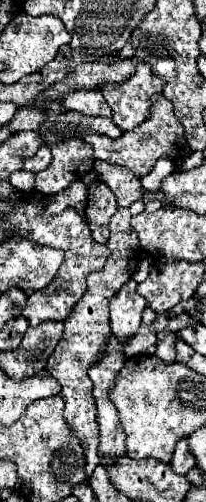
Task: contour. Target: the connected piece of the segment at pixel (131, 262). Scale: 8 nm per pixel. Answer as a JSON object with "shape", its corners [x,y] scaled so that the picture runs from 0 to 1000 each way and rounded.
{"shape":[[[461,319],[451,327],[461,347],[481,347],[481,359],[500,359],[539,382],[568,394],[568,422],[549,426],[539,442],[529,442],[529,458],[539,458],[539,474],[519,482],[529,494],[529,514],[519,526],[481,538],[451,542],[422,554],[422,578],[403,586],[403,594],[354,610],[345,625],[316,637],[316,661],[306,673],[277,681],[248,713],[228,717],[228,737],[238,745],[306,769],[296,789],[316,797],[316,817],[306,817],[306,833],[335,845],[335,853],[354,857],[354,865],[393,876],[393,888],[413,896],[413,944],[422,952],[442,948],[442,940],[461,936],[461,928],[481,924],[481,904],[471,904],[471,884],[481,884],[481,853],[461,841],[461,793],[442,785],[451,761],[432,753],[432,733],[451,725],[471,725],[519,689],[529,689],[529,673],[539,673],[539,649],[529,649],[529,598],[549,594],[549,586],[568,586],[568,578],[626,562],[636,546],[665,534],[665,498],[675,498],[675,482],[636,470],[597,474],[597,466],[655,466],[655,458],[636,458],[636,422],[626,410],[636,402],[684,394],[684,363],[675,355],[655,355],[655,347],[636,347],[636,339],[607,339],[597,331],[549,331],[529,323],[490,323]]]}

